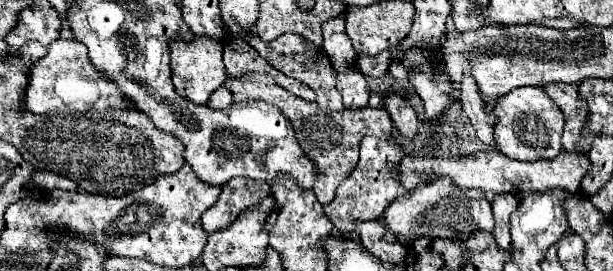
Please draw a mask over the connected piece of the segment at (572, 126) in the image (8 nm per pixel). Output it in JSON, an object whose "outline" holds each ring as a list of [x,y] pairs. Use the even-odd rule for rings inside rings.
{"outline":[[[546,84],[544,92],[558,104],[558,108],[564,114],[564,134],[562,144],[566,150],[574,150],[574,144],[578,144],[578,132],[582,130],[582,124],[586,120],[586,104],[582,104],[582,98],[578,96],[576,84]]]}

